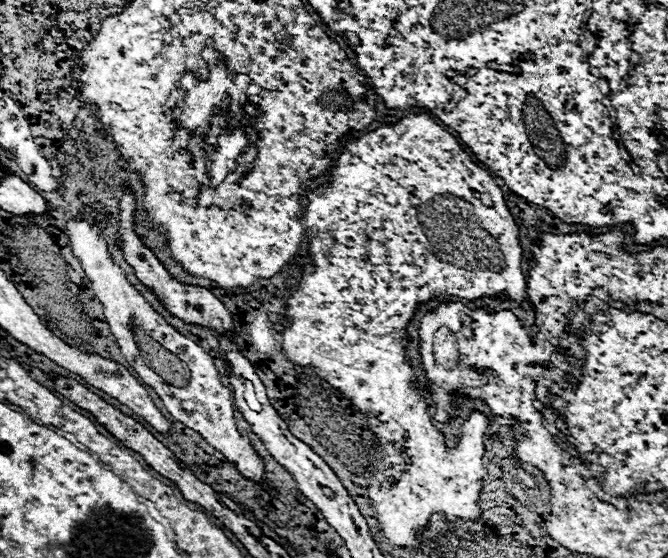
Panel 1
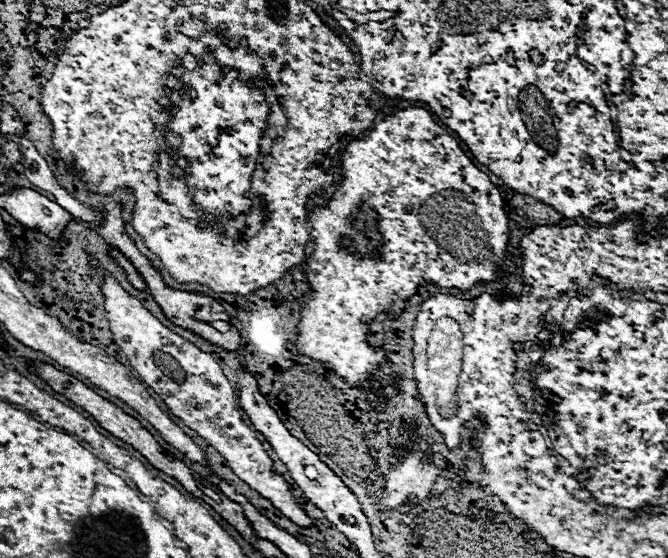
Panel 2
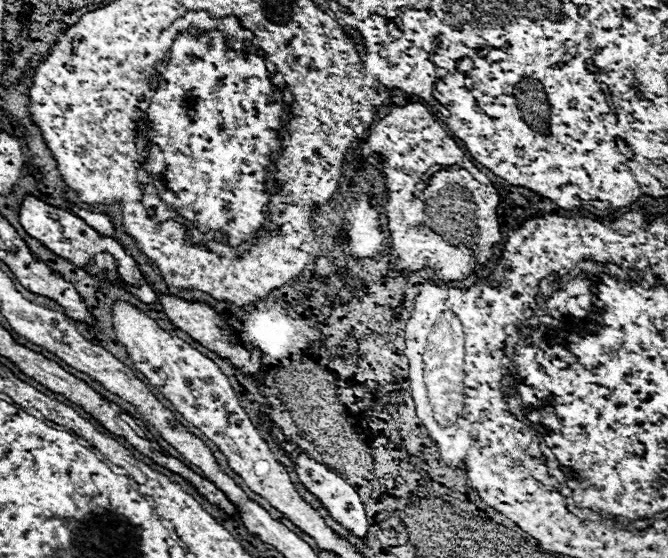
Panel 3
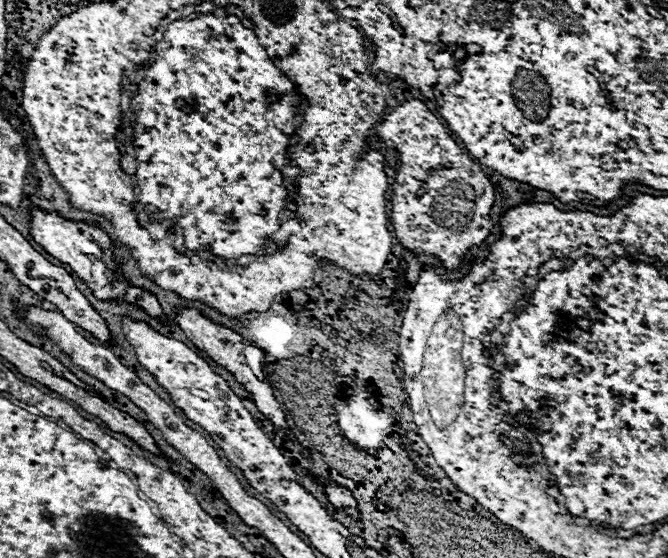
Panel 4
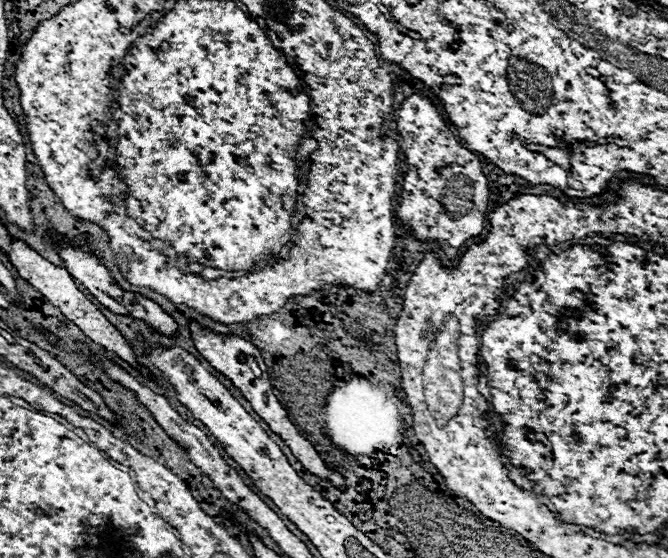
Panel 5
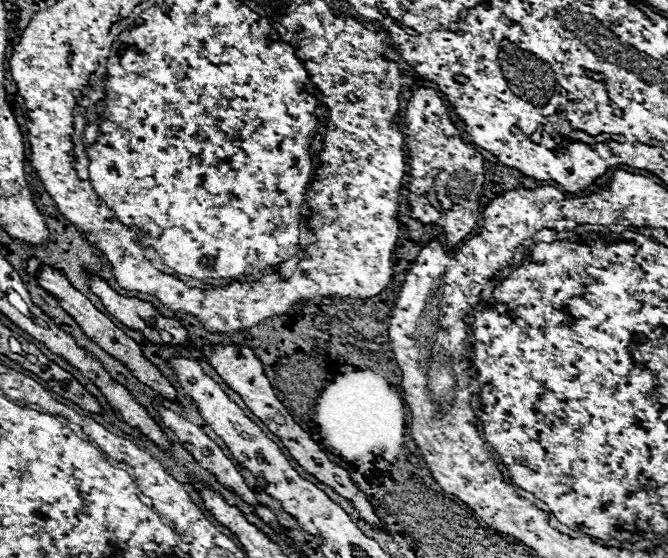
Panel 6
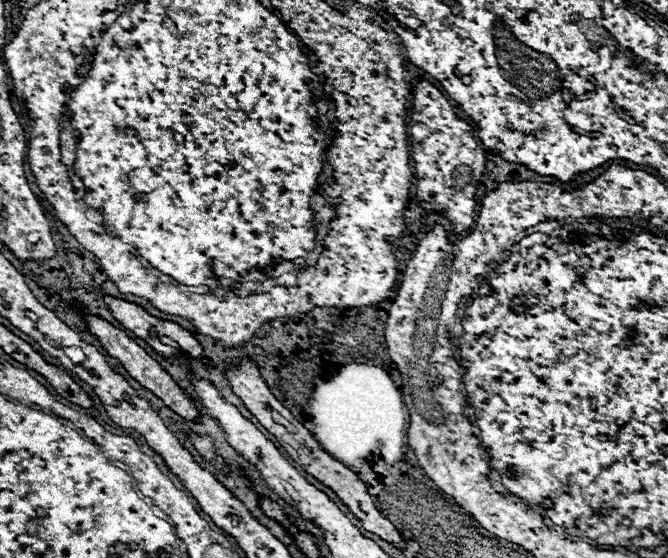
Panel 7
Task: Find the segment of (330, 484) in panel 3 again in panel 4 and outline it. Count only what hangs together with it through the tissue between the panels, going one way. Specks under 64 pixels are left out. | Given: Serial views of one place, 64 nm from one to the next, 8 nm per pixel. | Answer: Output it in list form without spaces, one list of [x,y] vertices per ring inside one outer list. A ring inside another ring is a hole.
[[[320,484],[320,486],[322,486],[322,488],[326,488],[328,498],[330,498],[330,502],[332,502],[336,508],[346,506],[346,508],[348,508],[348,516],[352,516],[352,518],[356,518],[356,516],[358,516],[356,500],[352,498],[352,494],[350,494],[350,492],[348,492],[344,486],[340,486],[340,484],[332,484],[332,486]]]

